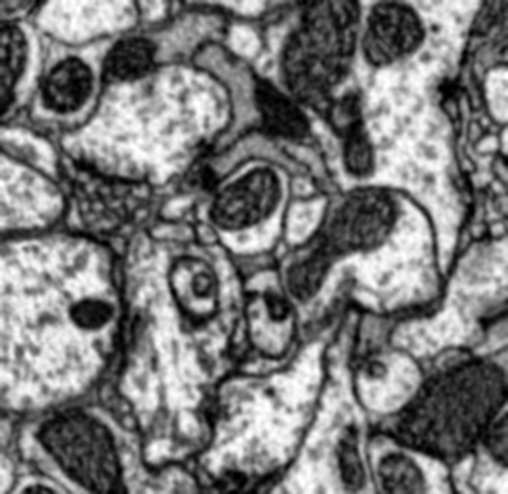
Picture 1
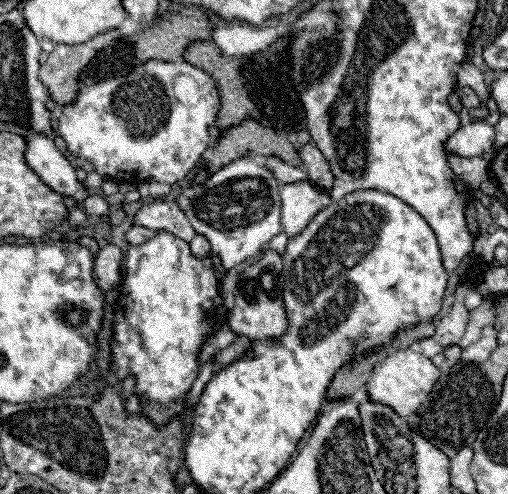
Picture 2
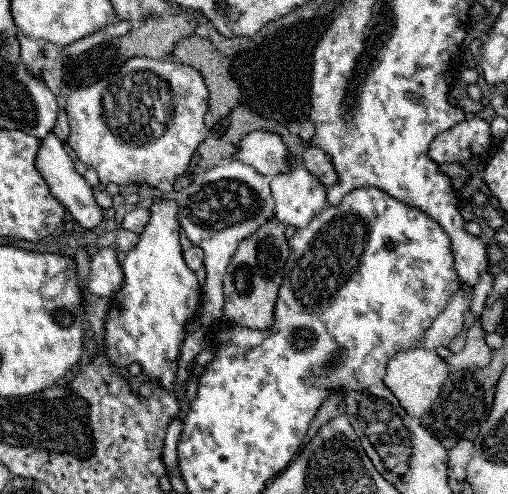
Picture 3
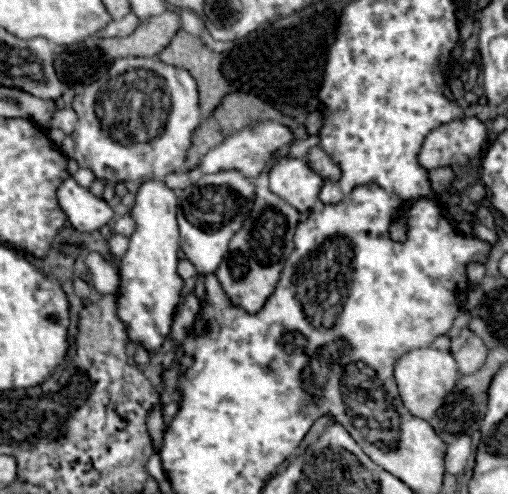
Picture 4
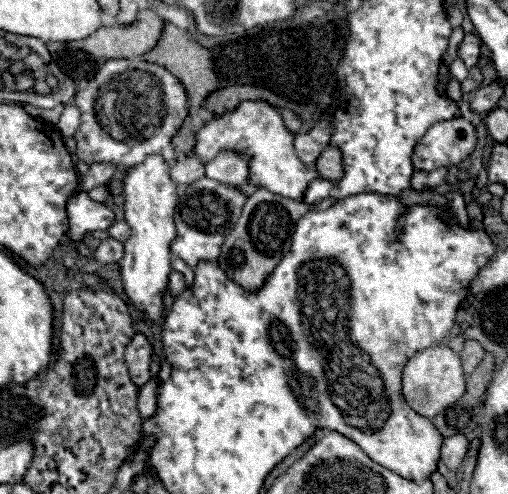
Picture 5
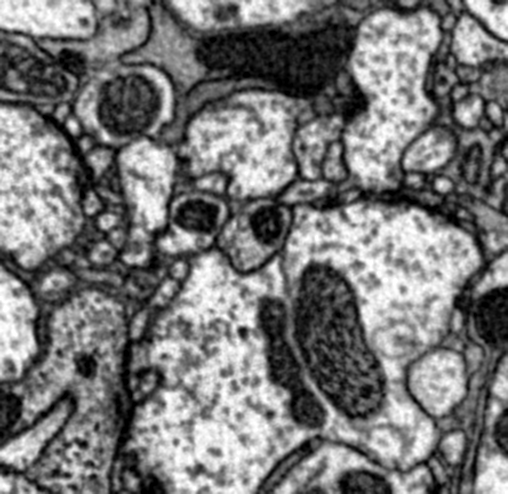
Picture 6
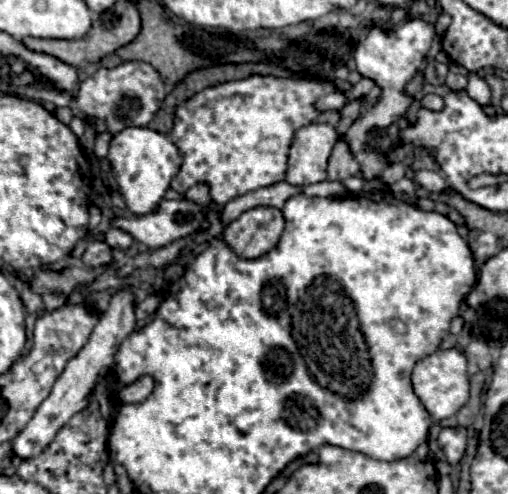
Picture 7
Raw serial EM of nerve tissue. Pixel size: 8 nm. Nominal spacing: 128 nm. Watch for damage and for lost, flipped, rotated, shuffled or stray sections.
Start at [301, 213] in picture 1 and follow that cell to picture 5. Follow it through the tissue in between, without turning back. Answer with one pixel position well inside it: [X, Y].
[256, 128]

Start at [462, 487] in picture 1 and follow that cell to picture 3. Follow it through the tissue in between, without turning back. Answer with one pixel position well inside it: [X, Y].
[461, 456]

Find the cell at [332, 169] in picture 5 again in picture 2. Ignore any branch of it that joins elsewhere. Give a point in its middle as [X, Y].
[319, 173]

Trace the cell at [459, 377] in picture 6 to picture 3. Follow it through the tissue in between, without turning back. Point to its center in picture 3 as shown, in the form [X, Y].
[416, 376]

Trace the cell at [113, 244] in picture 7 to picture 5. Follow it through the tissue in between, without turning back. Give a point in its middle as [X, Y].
[120, 231]

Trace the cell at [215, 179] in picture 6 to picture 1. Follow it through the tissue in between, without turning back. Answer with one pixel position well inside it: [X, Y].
[303, 187]

